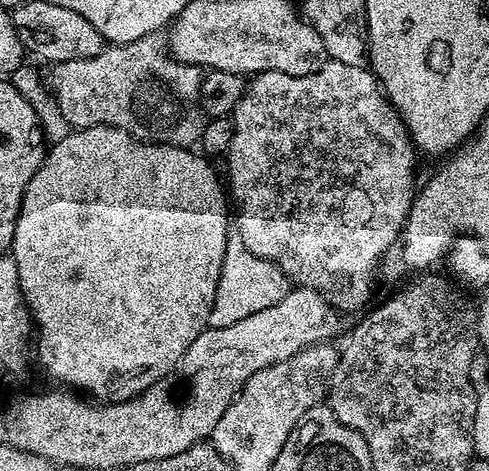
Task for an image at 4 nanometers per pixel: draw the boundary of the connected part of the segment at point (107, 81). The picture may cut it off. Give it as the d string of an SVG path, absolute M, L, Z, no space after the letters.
M149 36L133 42L112 44L98 56L55 63L51 67L50 94L69 127L85 130L91 126L117 126L119 130L133 134L141 142L173 145L172 130L186 129L188 110L194 109L195 106L197 109L198 99L201 97L202 70L201 67L179 62L163 45L156 46L156 40L155 37Z

